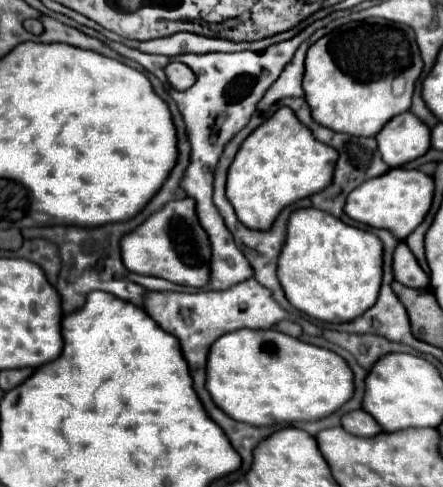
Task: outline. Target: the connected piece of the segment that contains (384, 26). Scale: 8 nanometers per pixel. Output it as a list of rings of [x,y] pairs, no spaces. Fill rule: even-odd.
[[[387,20],[349,22],[319,38],[307,50],[303,90],[311,116],[321,126],[355,136],[375,136],[395,114],[411,106],[423,60],[409,26]]]

